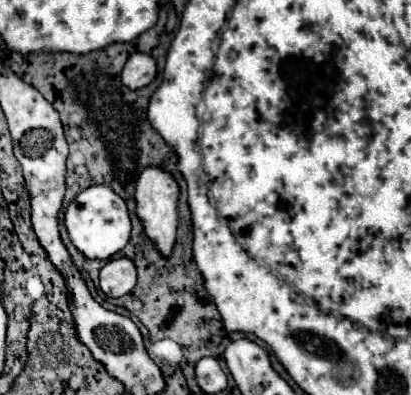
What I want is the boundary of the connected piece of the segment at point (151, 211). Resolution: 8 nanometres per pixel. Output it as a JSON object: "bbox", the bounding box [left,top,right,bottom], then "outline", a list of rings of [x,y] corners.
{"bbox":[135,167,179,259],"outline":[[[147,167],[137,181],[135,191],[135,203],[137,203],[137,217],[143,223],[145,235],[153,241],[155,249],[161,253],[161,257],[169,259],[173,245],[175,245],[175,231],[177,231],[177,199],[179,199],[179,187],[175,179],[165,173],[159,167]]]}

